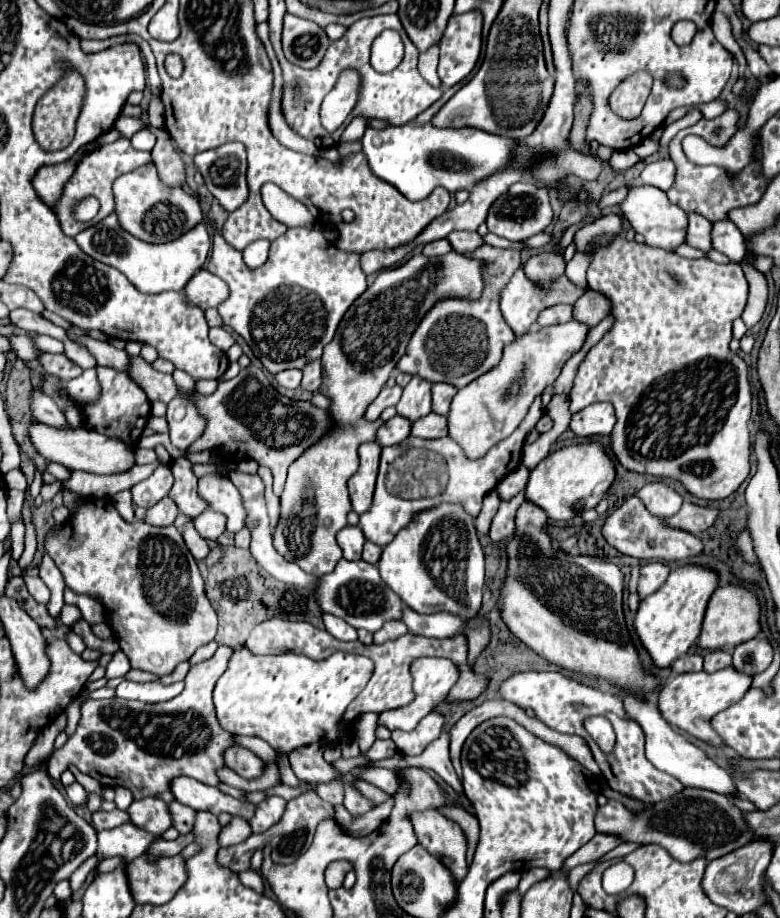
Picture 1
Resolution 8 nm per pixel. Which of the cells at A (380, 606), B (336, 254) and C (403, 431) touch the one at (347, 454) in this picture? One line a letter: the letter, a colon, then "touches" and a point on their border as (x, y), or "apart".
A: touches (333, 569)
B: touches (340, 321)
C: touches (376, 431)

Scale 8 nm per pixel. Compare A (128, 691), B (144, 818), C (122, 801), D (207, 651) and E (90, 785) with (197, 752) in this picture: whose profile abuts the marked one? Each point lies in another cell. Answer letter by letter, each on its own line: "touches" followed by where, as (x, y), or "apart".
A: touches (152, 702)
B: touches (144, 797)
C: touches (127, 788)
D: touches (207, 659)
E: touches (90, 775)

